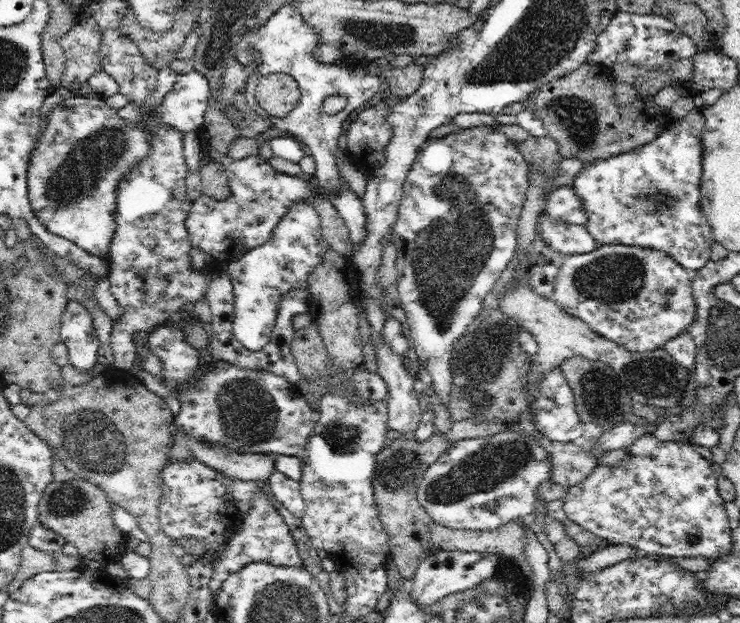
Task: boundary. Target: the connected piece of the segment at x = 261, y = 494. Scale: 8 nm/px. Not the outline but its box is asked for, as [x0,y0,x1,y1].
[209,488,303,595]

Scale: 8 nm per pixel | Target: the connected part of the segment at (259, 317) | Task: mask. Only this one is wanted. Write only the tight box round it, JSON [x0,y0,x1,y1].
[227,202,328,350]

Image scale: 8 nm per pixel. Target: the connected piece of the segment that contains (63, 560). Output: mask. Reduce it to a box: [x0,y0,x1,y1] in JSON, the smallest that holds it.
[7,544,78,593]

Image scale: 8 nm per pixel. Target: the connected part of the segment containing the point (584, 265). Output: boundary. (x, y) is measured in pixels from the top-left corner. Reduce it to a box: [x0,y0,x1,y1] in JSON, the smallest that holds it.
[553,245,696,352]

